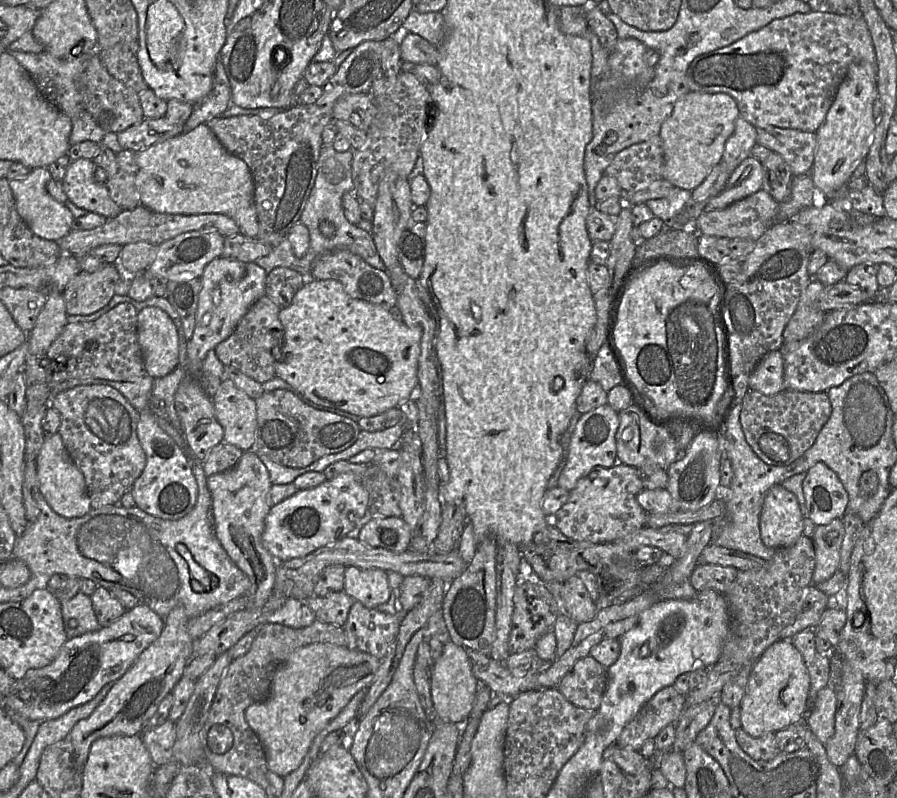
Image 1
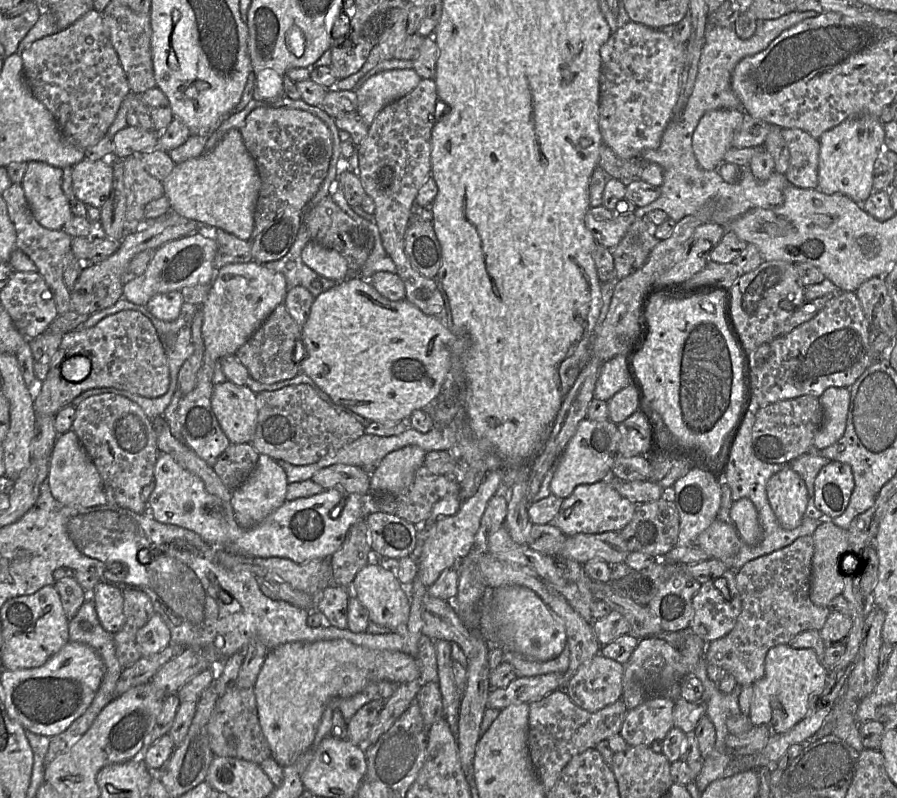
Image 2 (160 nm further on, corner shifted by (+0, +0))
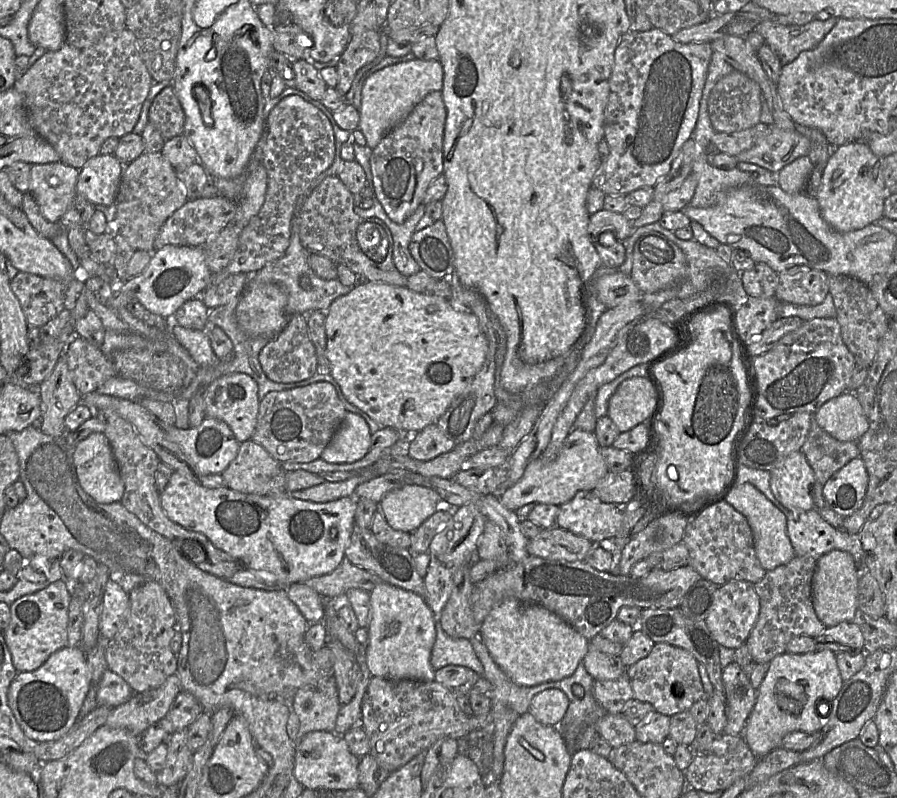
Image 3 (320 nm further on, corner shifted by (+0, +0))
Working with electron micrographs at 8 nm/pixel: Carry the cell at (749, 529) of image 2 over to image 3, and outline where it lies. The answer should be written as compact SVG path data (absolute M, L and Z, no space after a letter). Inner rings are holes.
M748 482L737 484L729 492L726 502L747 519L753 534L755 554L766 571L787 564L796 556L787 534L787 519L784 513L754 485Z

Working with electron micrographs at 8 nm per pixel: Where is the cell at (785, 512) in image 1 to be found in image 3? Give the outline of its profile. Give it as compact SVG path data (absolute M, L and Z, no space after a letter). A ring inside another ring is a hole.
M799 450L788 455L770 471L770 488L775 498L794 513L814 508L815 475Z

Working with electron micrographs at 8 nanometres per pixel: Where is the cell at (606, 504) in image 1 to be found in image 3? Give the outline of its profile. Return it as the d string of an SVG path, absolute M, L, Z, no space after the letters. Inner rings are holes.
M581 490L568 502L559 506L555 526L582 536L594 544L611 542L621 530L623 507L603 502L593 491Z

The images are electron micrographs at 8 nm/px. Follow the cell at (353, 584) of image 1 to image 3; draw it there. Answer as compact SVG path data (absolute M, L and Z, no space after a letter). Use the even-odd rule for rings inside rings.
M382 582L369 592L370 621L365 656L371 676L393 680L430 682L435 669L430 658L436 639L436 620L426 600L412 592Z

